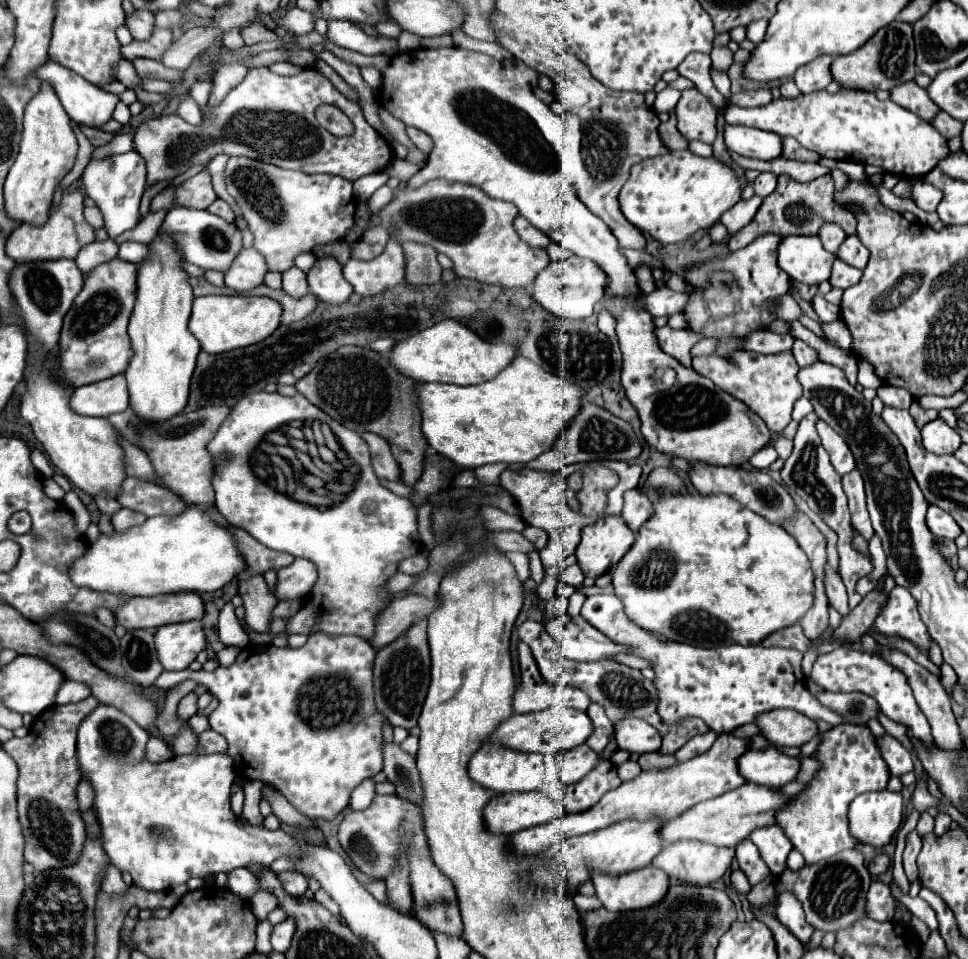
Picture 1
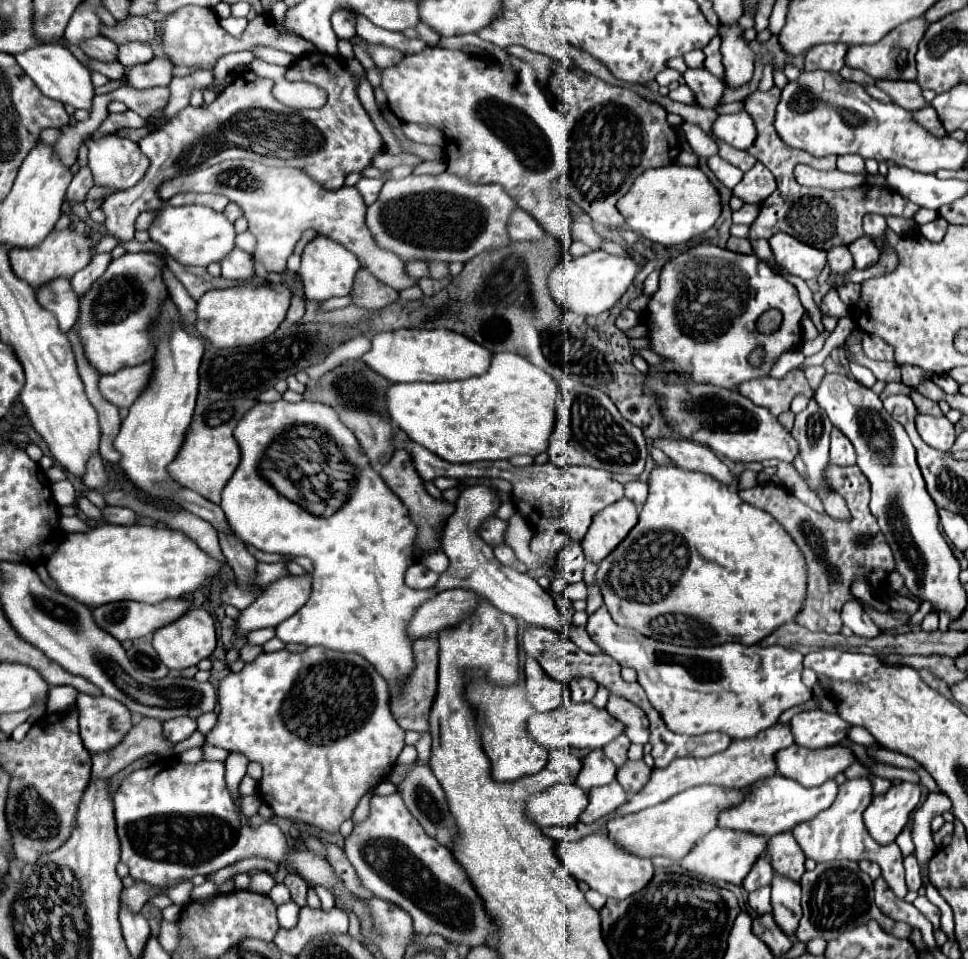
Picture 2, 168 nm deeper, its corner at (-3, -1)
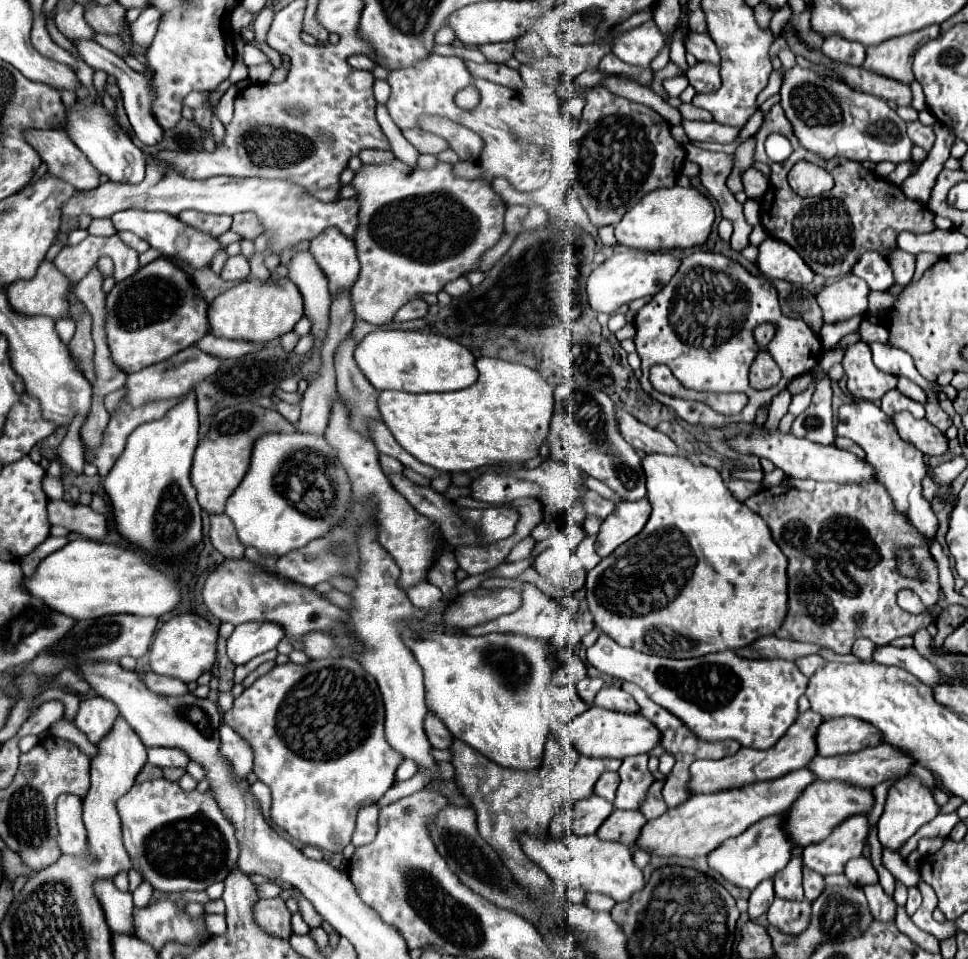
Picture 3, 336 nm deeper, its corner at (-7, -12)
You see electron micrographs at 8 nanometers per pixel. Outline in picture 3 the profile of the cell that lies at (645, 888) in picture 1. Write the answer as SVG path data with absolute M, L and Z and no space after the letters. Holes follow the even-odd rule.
M521 835L521 845L531 861L535 861L555 883L561 881L565 887L581 889L585 893L609 895L615 899L615 903L631 899L633 893L645 887L643 871L635 865L631 847L623 843L603 841L597 835L565 835L559 841L547 837L543 843L531 835Z

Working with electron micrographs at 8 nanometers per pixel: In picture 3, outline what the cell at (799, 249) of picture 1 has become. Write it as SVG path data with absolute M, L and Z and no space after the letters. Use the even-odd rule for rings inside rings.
M767 237L759 245L757 265L767 277L783 279L797 285L809 285L815 279L811 267L801 259L801 255L793 247L787 247L787 243L771 237Z

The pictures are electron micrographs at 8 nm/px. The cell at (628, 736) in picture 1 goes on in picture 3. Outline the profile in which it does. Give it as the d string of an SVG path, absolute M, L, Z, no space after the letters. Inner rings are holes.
M603 687L595 697L595 705L619 713L633 713L633 715L635 711L639 713L639 705L635 703L635 699L631 699L631 695L627 695L623 689L617 687Z

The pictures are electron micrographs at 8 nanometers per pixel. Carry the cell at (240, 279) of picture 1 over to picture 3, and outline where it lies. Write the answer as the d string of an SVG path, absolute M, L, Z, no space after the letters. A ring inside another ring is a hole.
M243 255L229 257L221 271L221 277L225 281L245 281L249 277L249 261Z

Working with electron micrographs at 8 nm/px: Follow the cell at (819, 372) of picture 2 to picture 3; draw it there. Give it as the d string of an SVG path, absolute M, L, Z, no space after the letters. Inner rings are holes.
M829 377L817 383L809 409L797 415L791 433L805 433L805 439L815 441L819 445L835 445Z

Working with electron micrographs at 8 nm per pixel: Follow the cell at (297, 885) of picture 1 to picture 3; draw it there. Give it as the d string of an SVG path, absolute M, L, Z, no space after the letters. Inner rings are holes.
M293 889L293 899L295 899L297 905L299 905L299 913L303 915L303 921L305 921L309 927L319 927L323 919L321 919L321 915L315 911L315 907L301 895L301 891Z

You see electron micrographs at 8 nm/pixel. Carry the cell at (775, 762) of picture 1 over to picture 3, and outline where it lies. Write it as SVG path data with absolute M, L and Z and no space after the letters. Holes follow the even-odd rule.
M881 743L877 747L869 747L869 749L863 749L863 751L851 753L851 755L837 755L837 757L815 755L807 763L807 769L815 775L817 781L843 781L843 783L851 783L851 785L873 789L877 783L881 783L885 779L907 775L909 767L913 763L915 761L909 755L903 755L903 751L895 751L893 747L887 747L887 743Z

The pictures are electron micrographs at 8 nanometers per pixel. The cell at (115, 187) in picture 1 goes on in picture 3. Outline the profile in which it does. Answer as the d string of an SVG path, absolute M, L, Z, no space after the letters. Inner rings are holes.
M95 103L89 109L83 109L79 105L73 105L73 109L67 113L67 125L65 131L71 135L75 145L85 153L85 157L91 161L91 165L101 173L107 175L109 181L115 183L141 183L145 177L145 157L143 151L137 149L131 139L117 127L115 119L103 111L103 105Z

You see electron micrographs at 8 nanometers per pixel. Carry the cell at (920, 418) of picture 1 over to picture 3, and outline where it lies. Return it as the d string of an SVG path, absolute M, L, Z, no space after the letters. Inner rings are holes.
M935 397L927 401L925 409L927 409L927 421L931 421L931 423L933 423L935 427L939 427L941 431L947 431L947 429L949 429L951 419L949 419L949 415L939 407L939 403L937 403Z

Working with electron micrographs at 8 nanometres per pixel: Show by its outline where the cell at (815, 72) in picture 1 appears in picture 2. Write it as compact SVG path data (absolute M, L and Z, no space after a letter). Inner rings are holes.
M817 44L807 52L803 70L839 72L845 66L847 50L849 50L849 44Z

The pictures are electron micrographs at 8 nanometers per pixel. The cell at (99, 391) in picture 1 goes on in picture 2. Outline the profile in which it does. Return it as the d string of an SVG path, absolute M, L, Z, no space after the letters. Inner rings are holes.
M153 360L131 368L121 368L119 372L105 374L101 378L99 390L111 404L129 408L147 388L151 374L153 374Z

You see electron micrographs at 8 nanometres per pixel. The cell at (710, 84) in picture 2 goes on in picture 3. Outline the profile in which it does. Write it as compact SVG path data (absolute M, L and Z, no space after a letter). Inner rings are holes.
M697 63L695 67L691 67L687 71L687 79L697 93L713 93L713 91L719 91L721 87L719 67L713 67L707 63Z

